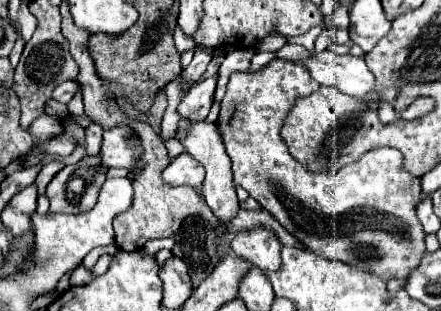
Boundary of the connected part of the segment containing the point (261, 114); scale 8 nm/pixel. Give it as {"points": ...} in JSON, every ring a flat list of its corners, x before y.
{"points":[[275,59,267,67,255,73,233,73,229,77,227,93,221,101,219,113,219,133,223,135,227,155,233,163,233,181,241,185,263,209,273,213,285,229,289,229,309,251,323,255,327,259,339,259,349,265,361,265,381,275,385,281,393,275,405,283,407,275,419,265,425,255,425,233,415,215,415,205,421,195,421,179,407,173,401,163,403,157,397,149,377,147,367,151,359,161,347,165,337,175,327,173,311,173,301,163,297,163,289,151,285,141,279,137,285,113,293,107,297,97,311,95,319,89,319,83,311,79,311,75,285,59]]}

